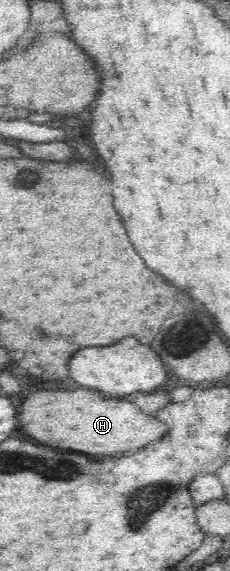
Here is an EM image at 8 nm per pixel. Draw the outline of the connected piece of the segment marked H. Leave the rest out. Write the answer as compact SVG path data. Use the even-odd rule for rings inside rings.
M88 389L30 393L20 407L20 425L24 425L26 431L32 431L28 435L44 445L90 455L116 455L142 449L160 441L170 431L169 425L154 415L142 413L135 403L116 401Z

